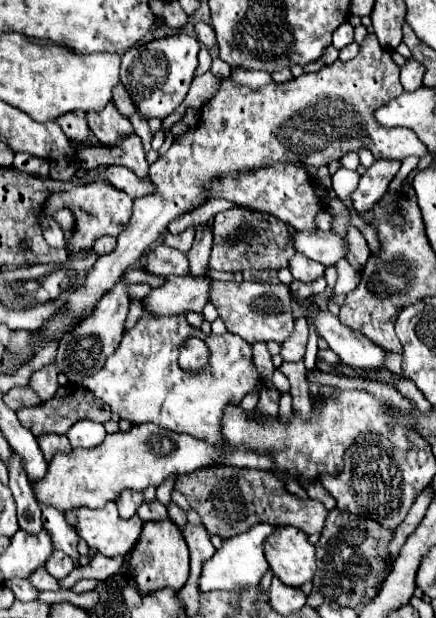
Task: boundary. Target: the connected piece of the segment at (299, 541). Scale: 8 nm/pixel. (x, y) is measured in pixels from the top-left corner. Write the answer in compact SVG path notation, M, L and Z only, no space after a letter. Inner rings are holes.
M281 526L275 536L267 538L265 552L271 572L283 584L299 588L313 580L317 570L315 546L309 544L305 532L293 526Z

